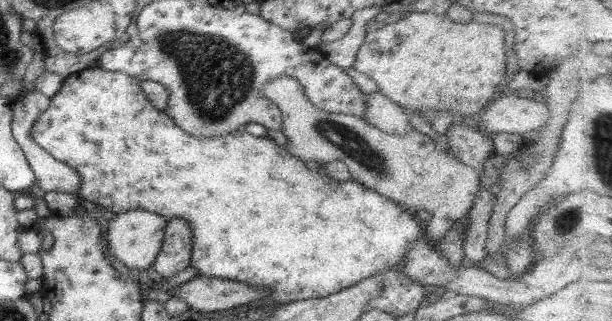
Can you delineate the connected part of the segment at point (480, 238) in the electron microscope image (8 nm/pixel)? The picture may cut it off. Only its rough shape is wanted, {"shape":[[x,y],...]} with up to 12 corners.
{"shape":[[479,190],[468,212],[463,252],[483,269],[493,194]]}

